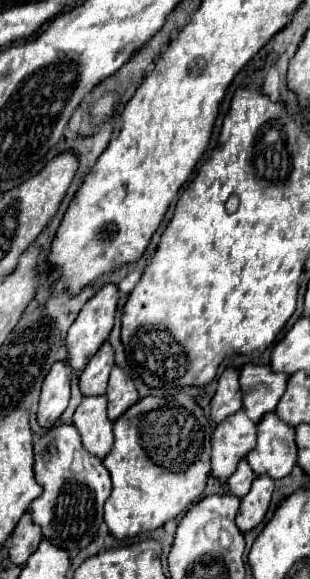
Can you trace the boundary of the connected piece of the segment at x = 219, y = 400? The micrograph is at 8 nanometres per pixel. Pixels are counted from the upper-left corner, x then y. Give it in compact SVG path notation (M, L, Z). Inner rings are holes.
M230 367L218 379L216 395L210 401L210 417L220 423L238 409L242 409L242 391L238 383L238 371Z

